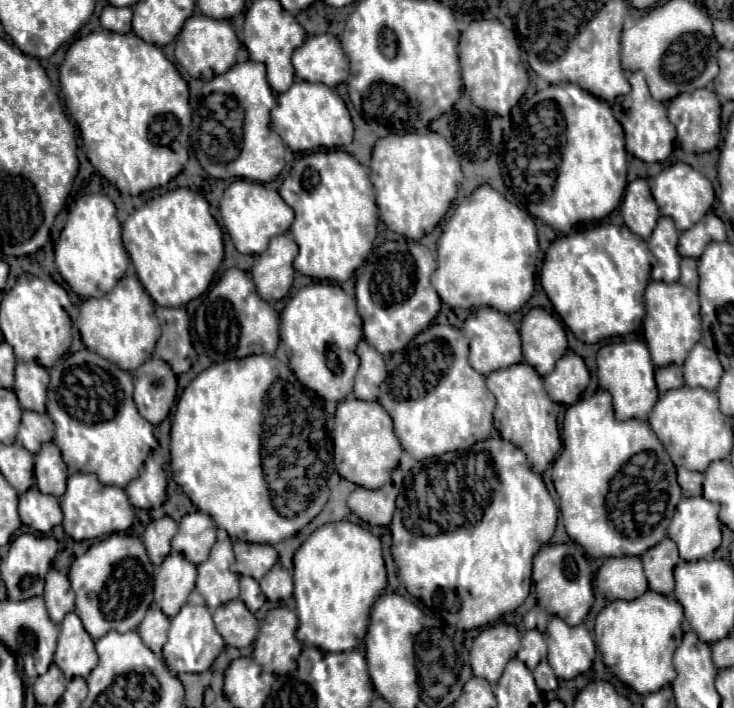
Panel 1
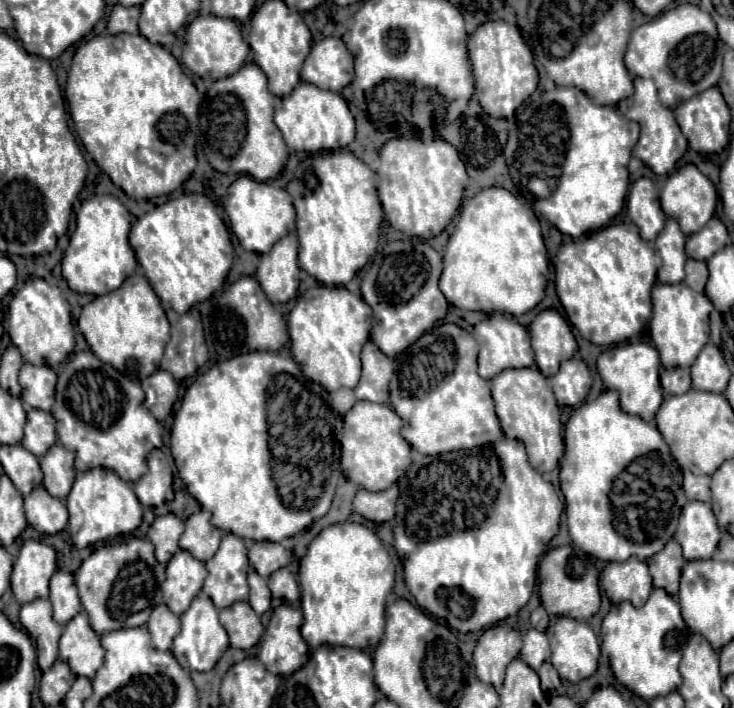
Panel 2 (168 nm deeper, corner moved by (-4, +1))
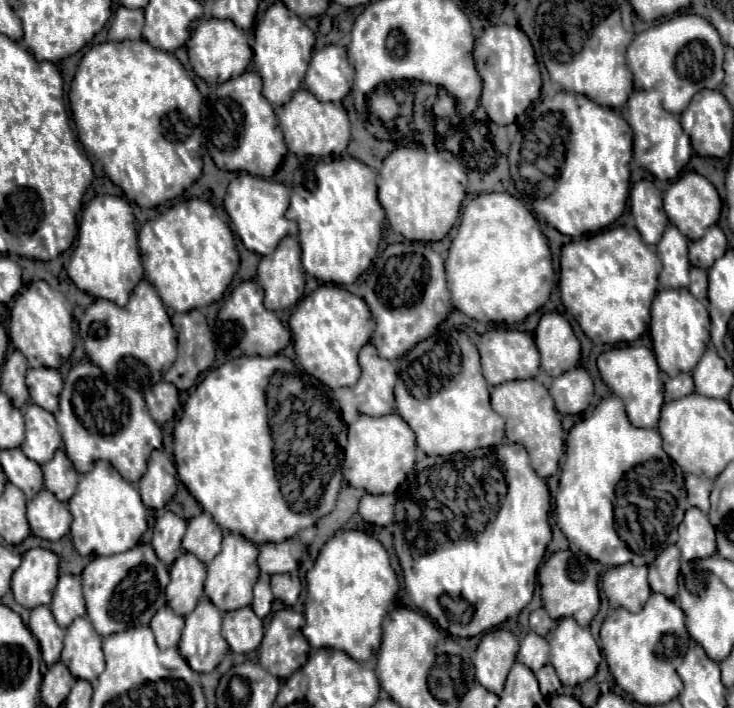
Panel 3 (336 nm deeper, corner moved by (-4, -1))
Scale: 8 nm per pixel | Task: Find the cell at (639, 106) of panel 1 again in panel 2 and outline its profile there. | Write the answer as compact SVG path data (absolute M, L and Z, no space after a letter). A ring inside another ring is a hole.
M635 78L635 94L631 98L625 98L617 104L619 112L627 116L629 120L639 124L639 142L633 148L633 156L643 160L655 174L665 174L675 168L675 162L681 158L681 154L687 150L687 140L683 138L679 124L675 122L675 116L671 108L661 106L657 98L657 88L651 80Z

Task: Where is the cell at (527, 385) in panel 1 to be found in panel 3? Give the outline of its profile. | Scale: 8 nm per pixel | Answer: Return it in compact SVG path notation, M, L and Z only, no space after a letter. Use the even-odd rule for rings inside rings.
M513 380L491 386L491 408L507 420L509 442L517 442L527 448L537 476L541 476L543 480L553 476L563 454L563 428L547 388L537 380Z

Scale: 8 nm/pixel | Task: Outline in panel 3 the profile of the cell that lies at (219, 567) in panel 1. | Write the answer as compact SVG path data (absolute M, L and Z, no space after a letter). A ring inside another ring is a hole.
M227 532L221 552L207 566L207 580L205 580L207 598L223 612L249 606L253 600L253 584L257 582L257 578L259 578L257 546L249 540L245 540L241 534Z

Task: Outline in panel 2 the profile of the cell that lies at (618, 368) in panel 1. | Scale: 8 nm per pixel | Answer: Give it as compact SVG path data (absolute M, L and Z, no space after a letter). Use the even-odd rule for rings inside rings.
M645 342L635 344L621 344L601 352L597 358L597 370L603 384L611 390L619 392L621 410L627 414L635 414L645 422L651 422L663 402L663 388L659 384L659 354L655 346Z

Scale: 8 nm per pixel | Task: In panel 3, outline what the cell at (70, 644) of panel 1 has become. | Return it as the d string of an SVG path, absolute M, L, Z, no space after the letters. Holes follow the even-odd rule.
M77 618L67 628L61 662L71 670L75 678L93 682L105 670L101 642L103 638L95 632L91 622L87 618Z

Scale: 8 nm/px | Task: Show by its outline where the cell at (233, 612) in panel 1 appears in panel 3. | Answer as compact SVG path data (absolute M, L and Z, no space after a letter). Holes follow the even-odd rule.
M239 608L223 616L223 638L233 652L253 652L263 640L263 622L251 608Z

